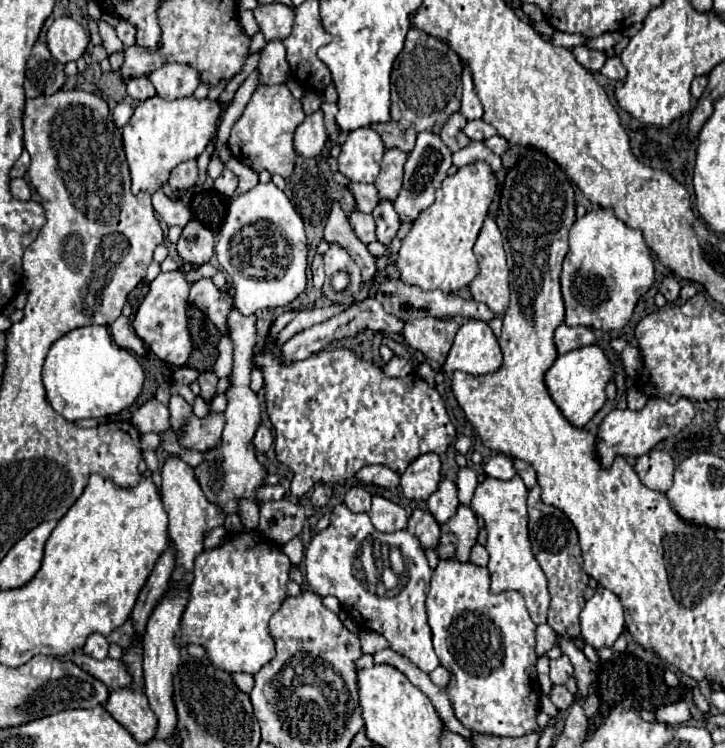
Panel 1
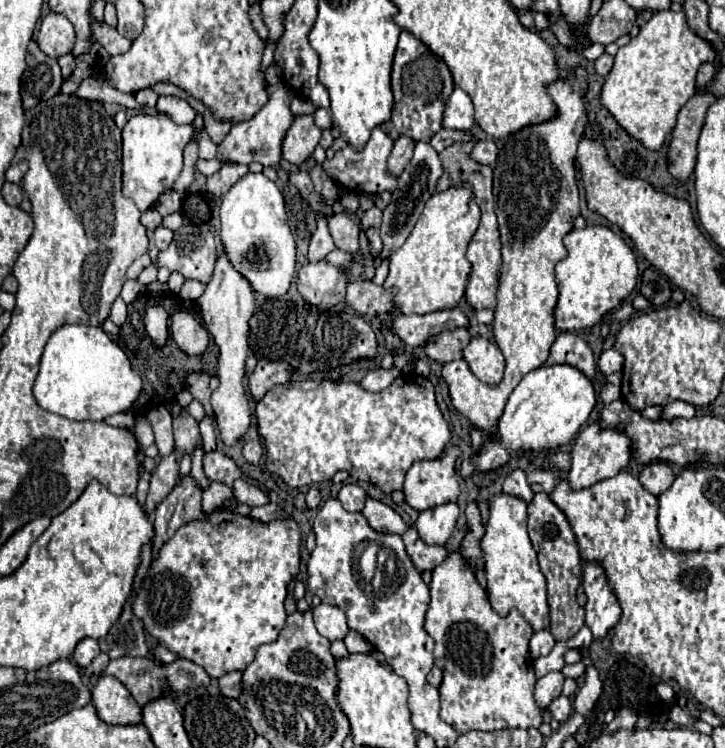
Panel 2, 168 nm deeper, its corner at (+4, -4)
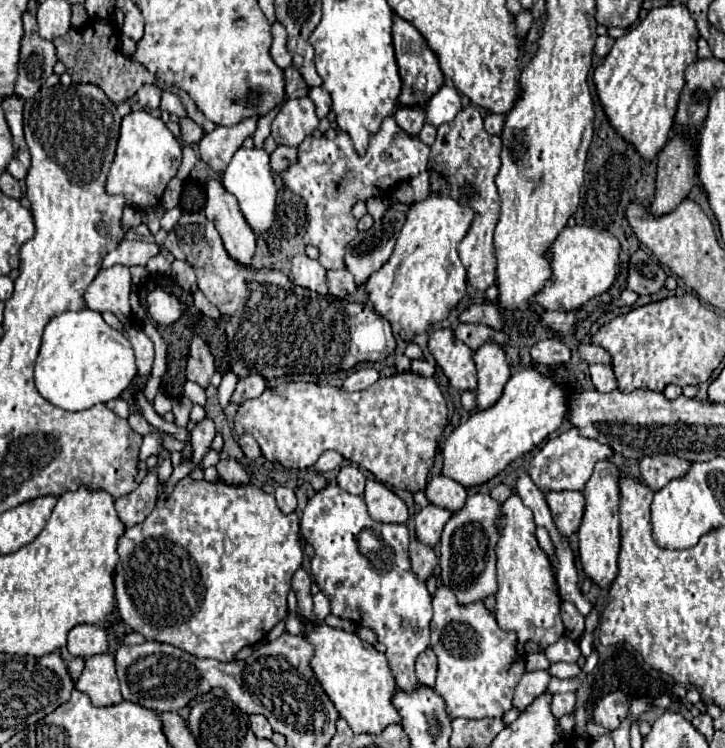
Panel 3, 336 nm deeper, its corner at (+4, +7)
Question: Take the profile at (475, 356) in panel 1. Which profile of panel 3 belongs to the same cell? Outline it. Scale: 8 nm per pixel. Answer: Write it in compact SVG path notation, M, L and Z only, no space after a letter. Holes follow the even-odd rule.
M484 343L476 353L476 371L478 371L478 387L476 387L476 411L488 409L492 401L500 399L504 385L510 377L510 367L506 363L504 351L496 343Z

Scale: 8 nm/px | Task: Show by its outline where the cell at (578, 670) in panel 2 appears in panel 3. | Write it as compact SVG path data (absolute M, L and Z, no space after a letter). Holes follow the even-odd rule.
M526 653L526 671L538 671L548 667L550 667L550 661L546 659L544 653Z

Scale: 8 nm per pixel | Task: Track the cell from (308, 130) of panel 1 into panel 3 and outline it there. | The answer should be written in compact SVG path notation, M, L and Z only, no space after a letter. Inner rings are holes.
M310 97L286 99L272 121L272 137L280 145L298 147L316 127L318 117Z

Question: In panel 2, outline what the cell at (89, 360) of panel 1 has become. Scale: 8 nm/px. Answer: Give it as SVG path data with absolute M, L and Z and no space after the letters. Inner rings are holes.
M80 324L60 326L50 336L40 360L40 372L34 382L36 402L44 410L64 416L68 420L104 420L112 414L124 412L138 398L140 390L142 390L142 378L132 368L124 350L116 342L112 342L104 330L94 326L80 326Z

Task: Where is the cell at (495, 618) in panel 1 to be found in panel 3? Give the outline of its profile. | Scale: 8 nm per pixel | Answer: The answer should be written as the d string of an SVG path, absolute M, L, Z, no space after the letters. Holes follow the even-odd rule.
M438 587L434 599L434 617L430 623L430 647L438 657L438 675L434 691L444 697L448 705L448 713L452 719L466 717L466 719L482 719L482 717L502 717L504 711L512 709L512 695L514 689L524 675L524 657L516 649L516 635L512 631L502 631L484 607L484 603L472 603L460 607L456 603L454 593L448 587Z

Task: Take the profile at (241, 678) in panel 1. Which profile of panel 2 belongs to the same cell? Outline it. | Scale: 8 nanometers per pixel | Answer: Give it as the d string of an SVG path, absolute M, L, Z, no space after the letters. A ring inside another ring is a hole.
M242 672L224 674L222 678L218 678L218 686L220 686L220 692L224 696L238 698L240 696L240 690L242 690Z

